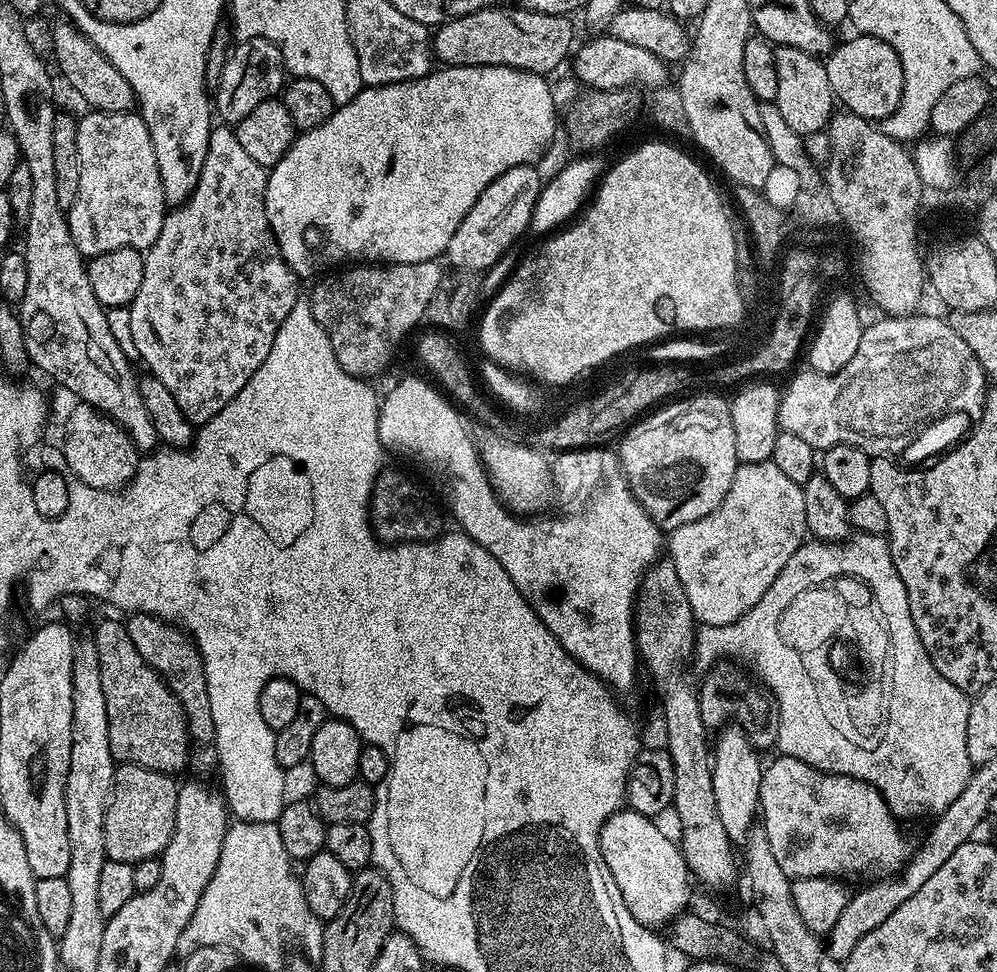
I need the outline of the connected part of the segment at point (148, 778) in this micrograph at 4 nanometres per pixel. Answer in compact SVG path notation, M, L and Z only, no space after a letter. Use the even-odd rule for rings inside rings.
M120 764L112 779L112 796L106 810L106 854L114 862L126 862L135 866L143 860L157 859L166 850L170 838L176 833L176 807L180 788L173 777L166 772L146 770L146 766Z

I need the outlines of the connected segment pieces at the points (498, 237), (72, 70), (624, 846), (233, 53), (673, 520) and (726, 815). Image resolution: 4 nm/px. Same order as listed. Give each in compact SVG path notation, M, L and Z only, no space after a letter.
M530 164L506 170L486 190L482 190L482 198L470 206L470 214L462 218L462 226L454 230L454 238L450 238L446 259L456 270L481 270L492 268L508 252L508 247L523 234L529 231L529 224L534 214L542 187L538 170Z
M60 18L52 28L52 56L56 59L55 71L64 75L65 82L88 103L89 109L97 112L130 112L137 107L130 82L126 82L126 78L118 74L102 50L98 50L98 46L94 46L94 42L90 42L90 38L83 36L79 28L67 19Z
M621 810L600 831L602 858L618 886L618 894L622 894L622 902L626 902L626 910L634 914L638 923L653 930L667 920L675 921L687 909L684 907L692 892L688 885L690 873L679 843L673 837L671 840L656 823L653 817Z
M250 38L249 40L239 41L239 43L229 51L228 61L224 63L224 69L220 75L220 82L215 85L214 88L215 115L219 117L225 125L238 125L242 122L242 118L246 118L246 114L252 113L257 106L262 106L262 102L277 97L281 93L285 82L286 69L280 48L274 46L274 44L266 38Z
M696 396L693 400L688 400L680 409L676 416L669 420L660 420L657 424L648 424L645 428L636 428L620 444L620 468L625 480L628 481L628 488L636 496L636 501L641 504L650 514L650 518L662 530L671 530L678 526L686 526L686 522L698 522L698 518L706 518L706 514L713 512L715 508L726 498L726 490L730 490L730 482L734 482L734 474L738 467L736 451L734 450L734 426L732 425L732 409L727 399L720 396Z
M728 726L720 734L717 740L715 737L712 758L712 781L714 798L718 802L718 818L722 818L722 827L726 829L733 845L744 846L752 835L752 825L757 823L758 813L762 808L765 769L760 768L761 753L749 742L743 728Z

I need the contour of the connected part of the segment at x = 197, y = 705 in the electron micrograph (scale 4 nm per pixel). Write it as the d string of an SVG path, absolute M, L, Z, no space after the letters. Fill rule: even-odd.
M137 612L129 615L126 623L130 634L130 642L134 642L134 647L137 648L138 654L142 654L142 658L146 663L166 682L166 686L172 691L174 698L178 698L178 702L186 714L189 741L196 742L196 740L200 740L200 744L193 743L190 748L191 771L215 773L218 768L218 761L214 743L216 738L214 734L214 717L210 714L210 690L206 690L206 670L204 669L204 659L198 650L198 646L185 629L169 624L167 620L161 620L158 616L151 616L149 612Z

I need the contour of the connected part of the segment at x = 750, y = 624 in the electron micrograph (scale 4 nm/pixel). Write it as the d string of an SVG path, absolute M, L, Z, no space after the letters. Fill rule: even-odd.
M861 532L843 542L812 538L800 544L798 550L790 554L786 566L778 570L778 578L770 582L770 590L766 590L754 607L742 614L742 618L726 626L705 624L697 631L694 656L707 666L725 658L745 660L740 661L745 665L756 664L755 675L776 696L780 707L778 741L781 745L788 744L787 755L835 776L853 776L873 784L884 796L888 809L898 818L931 817L942 813L954 798L958 798L958 794L962 794L962 790L966 790L966 782L974 771L966 750L970 696L942 678L934 662L930 662L930 654L926 654L926 646L922 646L922 638L918 638L918 626L914 626L914 618L910 618L910 598L906 598L906 586L902 586L898 570L894 570L894 558L884 536ZM838 570L856 570L878 578L883 609L891 623L892 644L896 644L896 696L890 733L892 752L896 752L896 756L904 752L904 760L908 760L908 756L924 760L924 768L928 768L924 776L916 776L916 772L908 776L908 768L900 772L896 764L888 764L888 752L855 752L852 744L844 744L841 732L828 728L827 720L820 716L816 692L812 692L812 684L808 684L808 676L804 676L800 660L796 660L796 656L792 656L776 636L776 616L780 616L780 608L790 604L800 588L807 590L816 584L816 580L824 580Z

